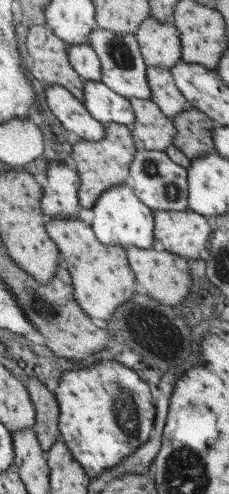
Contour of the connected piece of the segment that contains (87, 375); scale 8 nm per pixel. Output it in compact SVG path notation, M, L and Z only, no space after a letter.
M95 360L90 368L65 370L53 390L59 414L57 428L60 440L64 442L73 458L91 478L117 466L123 458L133 454L133 450L147 442L149 432L152 431L155 409L153 399L149 393L149 386L139 378L133 369L117 362L117 360Z

